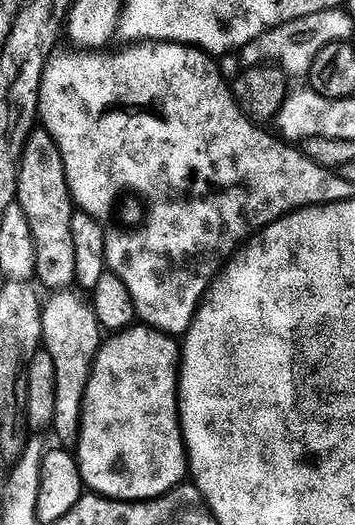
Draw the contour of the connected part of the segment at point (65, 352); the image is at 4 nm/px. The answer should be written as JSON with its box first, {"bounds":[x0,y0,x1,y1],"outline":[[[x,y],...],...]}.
{"bounds":[39,292,103,443],"outline":[[[53,292],[48,295],[39,319],[39,338],[43,343],[44,353],[49,354],[55,368],[55,406],[53,412],[52,433],[57,433],[63,441],[76,443],[77,433],[81,430],[81,408],[85,399],[85,385],[89,382],[89,373],[93,370],[93,360],[97,357],[102,345],[103,330],[97,321],[92,305],[81,298],[76,298],[73,292]]]}

